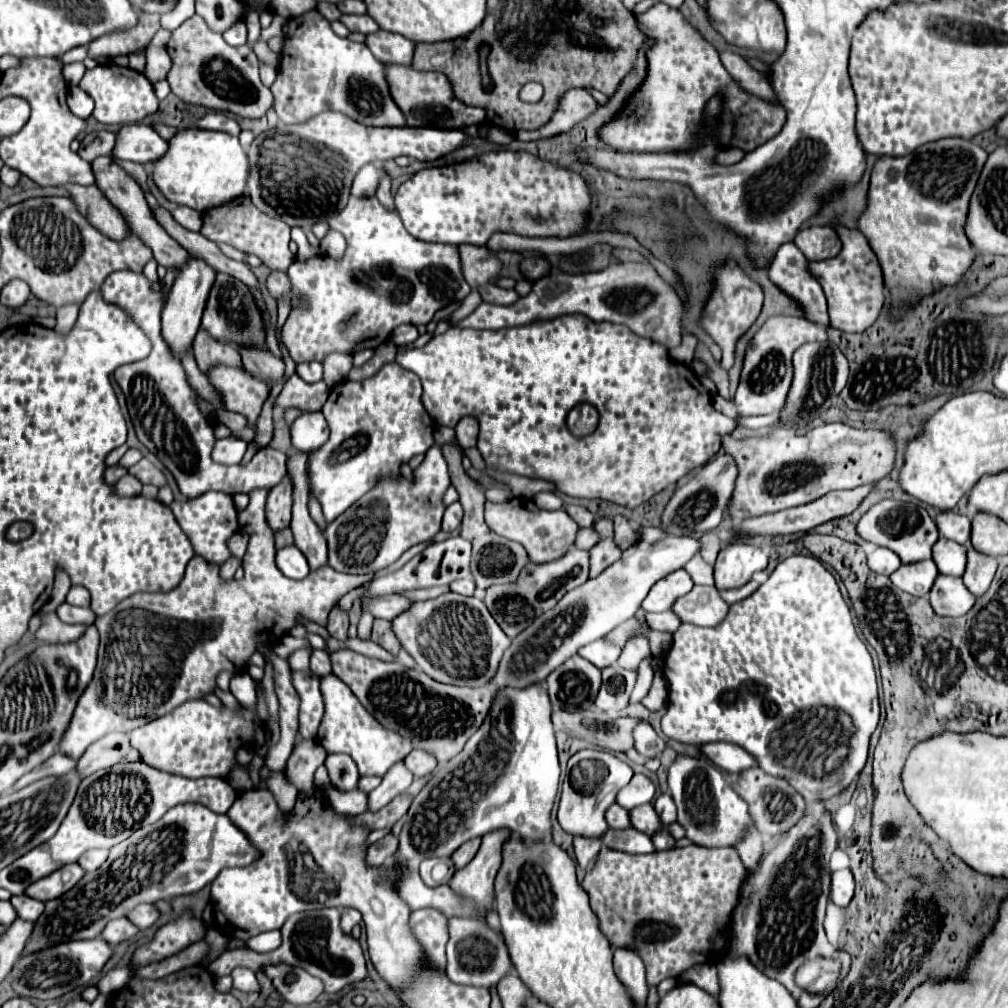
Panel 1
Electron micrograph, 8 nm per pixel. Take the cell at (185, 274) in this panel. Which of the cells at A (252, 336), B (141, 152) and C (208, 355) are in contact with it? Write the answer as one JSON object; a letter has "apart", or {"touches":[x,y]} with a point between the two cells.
{"A":{"touches":[206,299]},"B":"apart","C":{"touches":[193,339]}}

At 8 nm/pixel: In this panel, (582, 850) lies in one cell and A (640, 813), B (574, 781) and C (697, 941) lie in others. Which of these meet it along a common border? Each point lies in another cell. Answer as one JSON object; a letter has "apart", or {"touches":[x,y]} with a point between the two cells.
{"A":"apart","B":{"touches":[587,836]},"C":{"touches":[595,859]}}

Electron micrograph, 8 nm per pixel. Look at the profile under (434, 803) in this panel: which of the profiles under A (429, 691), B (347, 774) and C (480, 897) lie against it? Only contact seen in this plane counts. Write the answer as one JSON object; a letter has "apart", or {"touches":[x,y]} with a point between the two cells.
{"A":{"touches":[474,733]},"B":"apart","C":{"touches":[499,828]}}

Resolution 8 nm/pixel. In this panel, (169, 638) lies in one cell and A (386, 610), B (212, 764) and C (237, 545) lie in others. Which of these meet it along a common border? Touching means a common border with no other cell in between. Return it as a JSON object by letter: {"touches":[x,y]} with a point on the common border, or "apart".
{"A":"apart","B":{"touches":[166,713]},"C":{"touches":[247,542]}}

